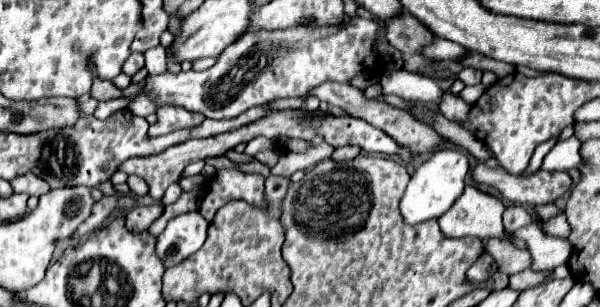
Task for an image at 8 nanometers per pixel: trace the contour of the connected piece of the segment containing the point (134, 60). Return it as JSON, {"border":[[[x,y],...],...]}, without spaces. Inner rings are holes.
{"border":[[[130,54],[128,60],[126,60],[124,66],[122,66],[122,72],[124,72],[126,76],[134,76],[140,68],[144,68],[144,56],[142,56],[142,54]]]}

